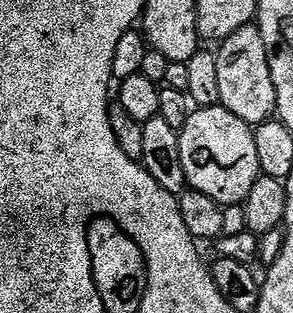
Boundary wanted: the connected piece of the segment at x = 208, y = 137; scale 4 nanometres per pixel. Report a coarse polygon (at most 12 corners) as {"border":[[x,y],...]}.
{"border":[[223,105],[179,130],[195,192],[241,205],[261,177],[256,134]]}

